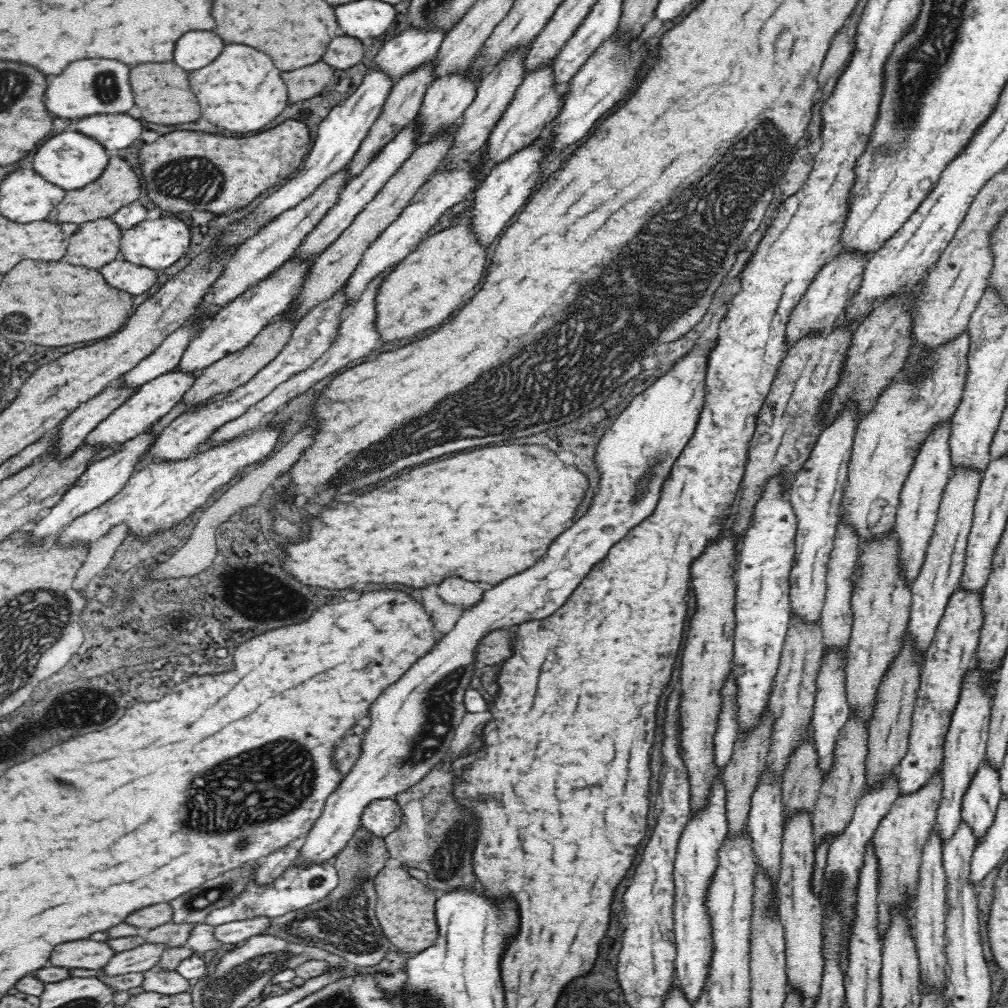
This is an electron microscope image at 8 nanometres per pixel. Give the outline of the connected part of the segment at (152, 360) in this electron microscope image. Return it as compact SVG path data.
M204 313L195 315L185 322L178 330L168 335L150 356L142 359L132 370L128 370L122 377L128 386L144 386L146 382L158 378L161 374L174 370L182 360L184 350L194 337L214 320L214 315Z

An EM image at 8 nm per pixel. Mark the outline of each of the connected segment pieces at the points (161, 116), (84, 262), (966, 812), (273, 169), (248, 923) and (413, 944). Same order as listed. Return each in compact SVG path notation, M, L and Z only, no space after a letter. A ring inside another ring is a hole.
M174 62L144 64L130 70L130 84L136 96L136 104L142 108L142 118L154 124L180 124L200 118L200 104L188 84L188 72Z
M100 218L80 224L78 230L69 236L68 250L64 260L68 260L70 264L76 264L76 266L98 270L98 268L121 258L122 233L123 230L117 224L114 224L110 218Z
M990 759L983 763L972 776L961 802L961 815L964 821L974 828L979 839L993 823L998 801L1001 797L1000 771L992 765Z
M286 120L284 124L260 132L256 136L248 138L222 138L216 134L206 134L206 132L170 132L166 136L160 136L154 144L146 144L140 148L138 158L140 158L140 168L142 168L142 182L146 188L146 194L150 200L164 212L172 212L175 216L180 216L185 212L210 212L215 216L230 215L243 210L262 192L268 190L270 186L283 183L292 172L296 172L300 162L309 154L310 135L308 128L302 122L296 120Z
M268 916L228 922L214 927L214 939L220 944L236 945L240 941L247 941L251 937L262 935L262 930L268 928Z
M401 867L382 869L376 876L375 888L377 897L375 918L379 920L384 936L388 938L393 949L419 953L436 943L439 936L435 919L438 892L409 876Z

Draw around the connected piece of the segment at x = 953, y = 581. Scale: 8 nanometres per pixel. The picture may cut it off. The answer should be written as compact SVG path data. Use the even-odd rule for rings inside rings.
M967 466L953 468L941 496L937 521L924 562L920 572L911 582L912 606L907 630L916 639L916 647L924 652L932 642L936 625L943 616L948 599L960 587L966 562L966 546L982 478L983 472L980 469L967 468Z

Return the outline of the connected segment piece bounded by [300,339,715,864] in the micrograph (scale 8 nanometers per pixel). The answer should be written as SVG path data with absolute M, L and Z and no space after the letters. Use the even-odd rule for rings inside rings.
M715 339L708 340L701 347L694 347L671 371L659 378L646 391L642 392L634 402L623 410L622 416L612 424L598 446L598 468L602 473L599 492L593 499L592 510L580 518L570 530L566 530L558 540L552 542L548 554L538 560L526 572L508 578L504 582L492 587L484 593L482 600L463 611L456 622L456 626L445 634L432 652L416 660L396 684L390 684L370 708L370 726L361 736L361 753L353 764L351 771L342 778L338 788L327 798L323 811L312 828L306 834L300 859L307 864L320 864L320 861L331 861L331 858L345 847L345 844L354 836L360 827L359 819L364 808L374 800L394 799L400 792L418 784L432 767L441 762L446 751L454 749L454 738L458 726L462 722L465 712L463 697L469 689L468 674L474 667L473 652L479 640L490 631L499 629L500 626L512 626L529 620L538 620L550 616L558 608L564 606L568 597L575 591L580 581L590 572L593 564L598 564L620 540L623 540L631 528L640 524L648 515L652 514L659 499L663 482L670 474L672 464L676 462L682 448L692 438L702 408L704 406L705 388L705 360L707 352Z

